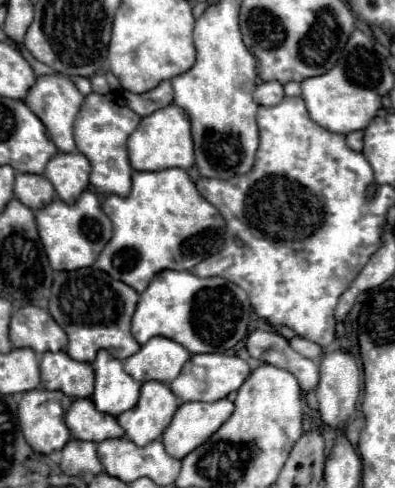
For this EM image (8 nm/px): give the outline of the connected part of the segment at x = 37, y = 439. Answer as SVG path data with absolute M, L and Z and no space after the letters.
M33 389L23 393L23 399L19 403L19 425L23 429L23 437L25 441L31 445L31 449L35 453L43 453L49 455L53 451L63 449L63 445L67 445L67 441L71 439L69 429L63 421L67 409L71 407L71 397L67 397L65 393L59 391L45 391L45 389Z

